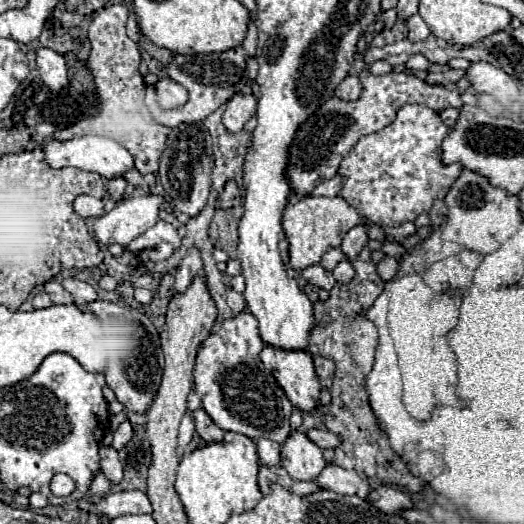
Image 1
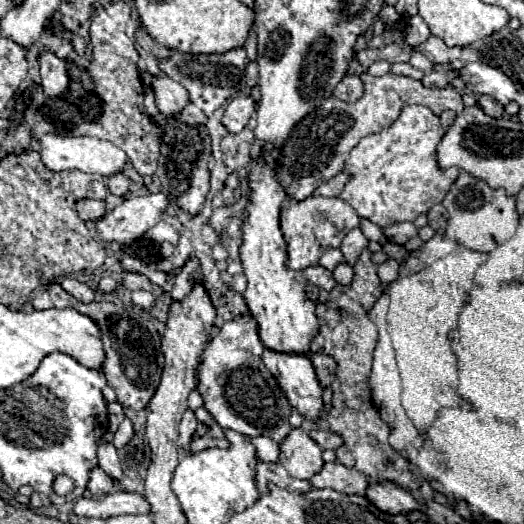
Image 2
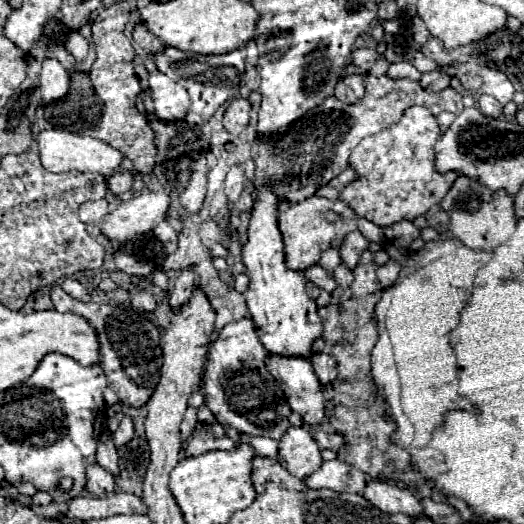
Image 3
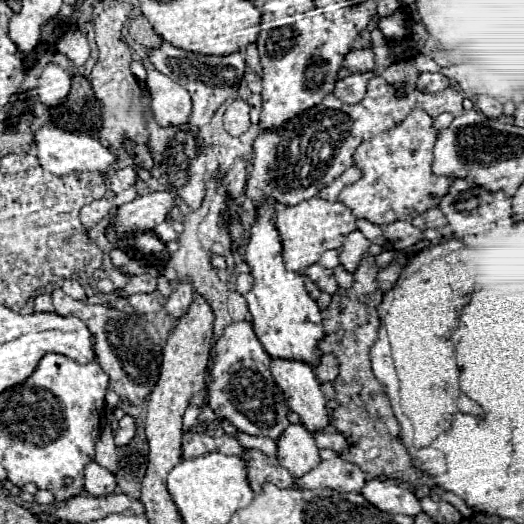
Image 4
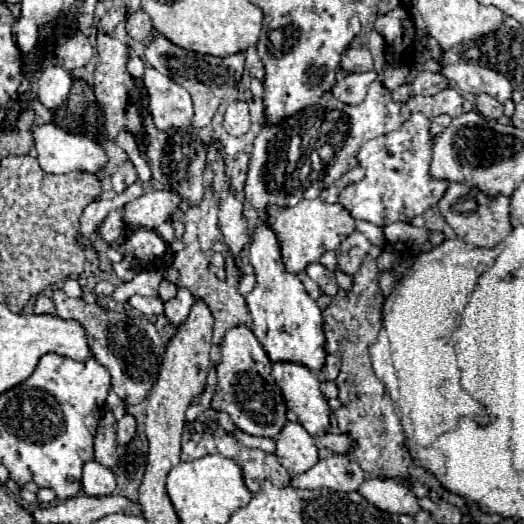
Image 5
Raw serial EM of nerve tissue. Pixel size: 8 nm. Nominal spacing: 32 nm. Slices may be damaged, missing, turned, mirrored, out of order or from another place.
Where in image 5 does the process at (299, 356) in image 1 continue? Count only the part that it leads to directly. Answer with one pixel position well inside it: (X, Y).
(300, 388)

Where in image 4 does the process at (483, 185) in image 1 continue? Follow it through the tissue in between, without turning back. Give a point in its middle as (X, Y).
(480, 220)

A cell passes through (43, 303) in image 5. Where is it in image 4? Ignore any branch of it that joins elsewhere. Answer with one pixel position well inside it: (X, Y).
(44, 303)

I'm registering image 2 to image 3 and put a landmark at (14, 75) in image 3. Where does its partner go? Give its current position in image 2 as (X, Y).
(14, 75)

